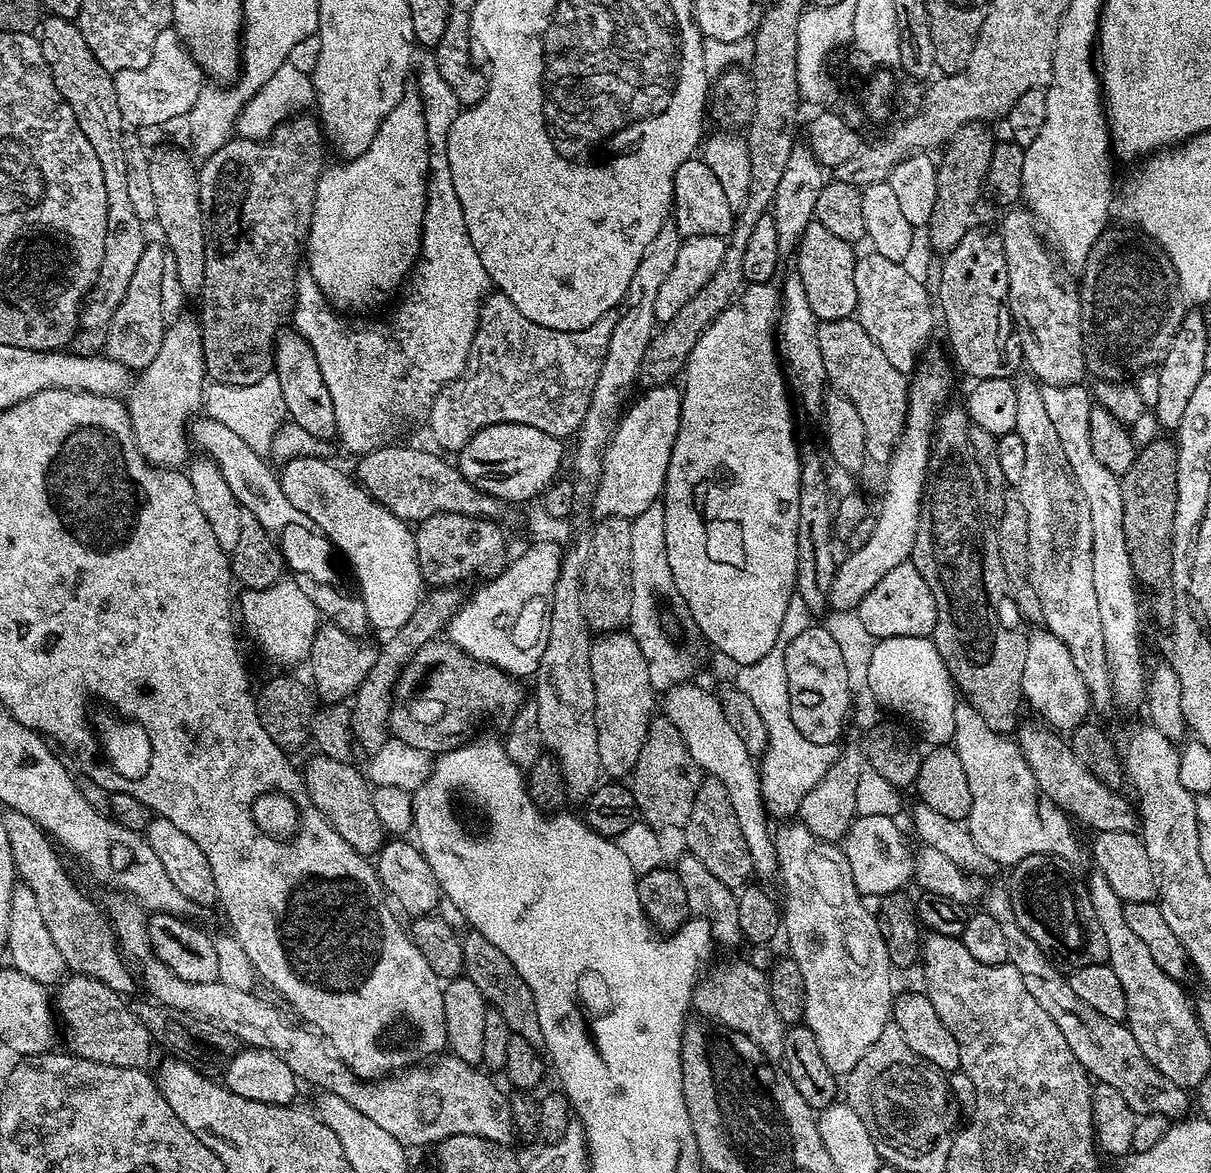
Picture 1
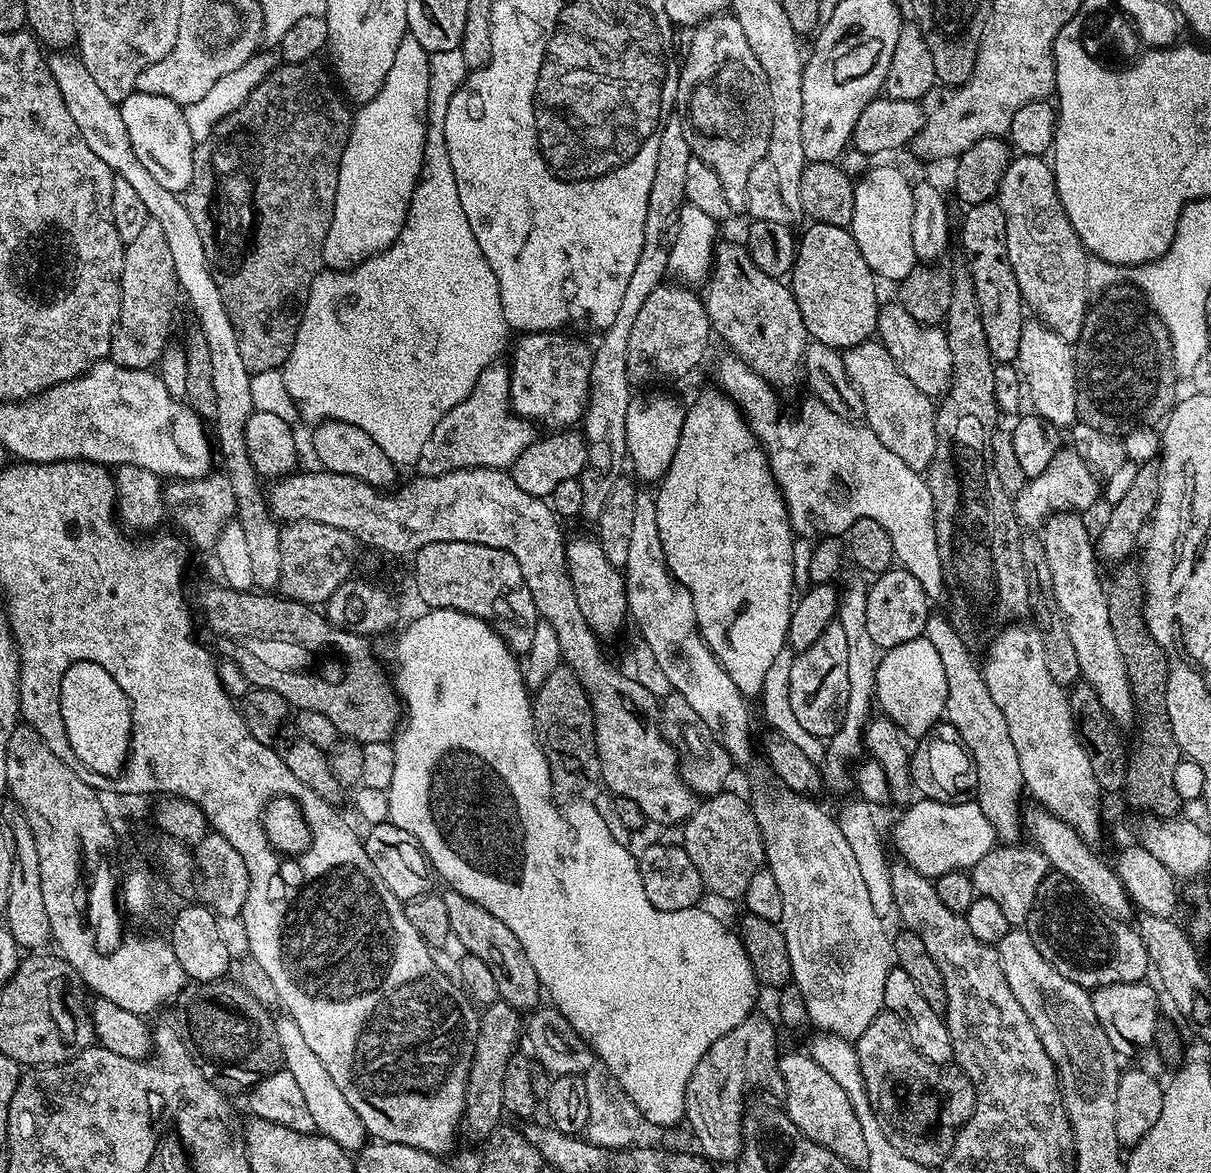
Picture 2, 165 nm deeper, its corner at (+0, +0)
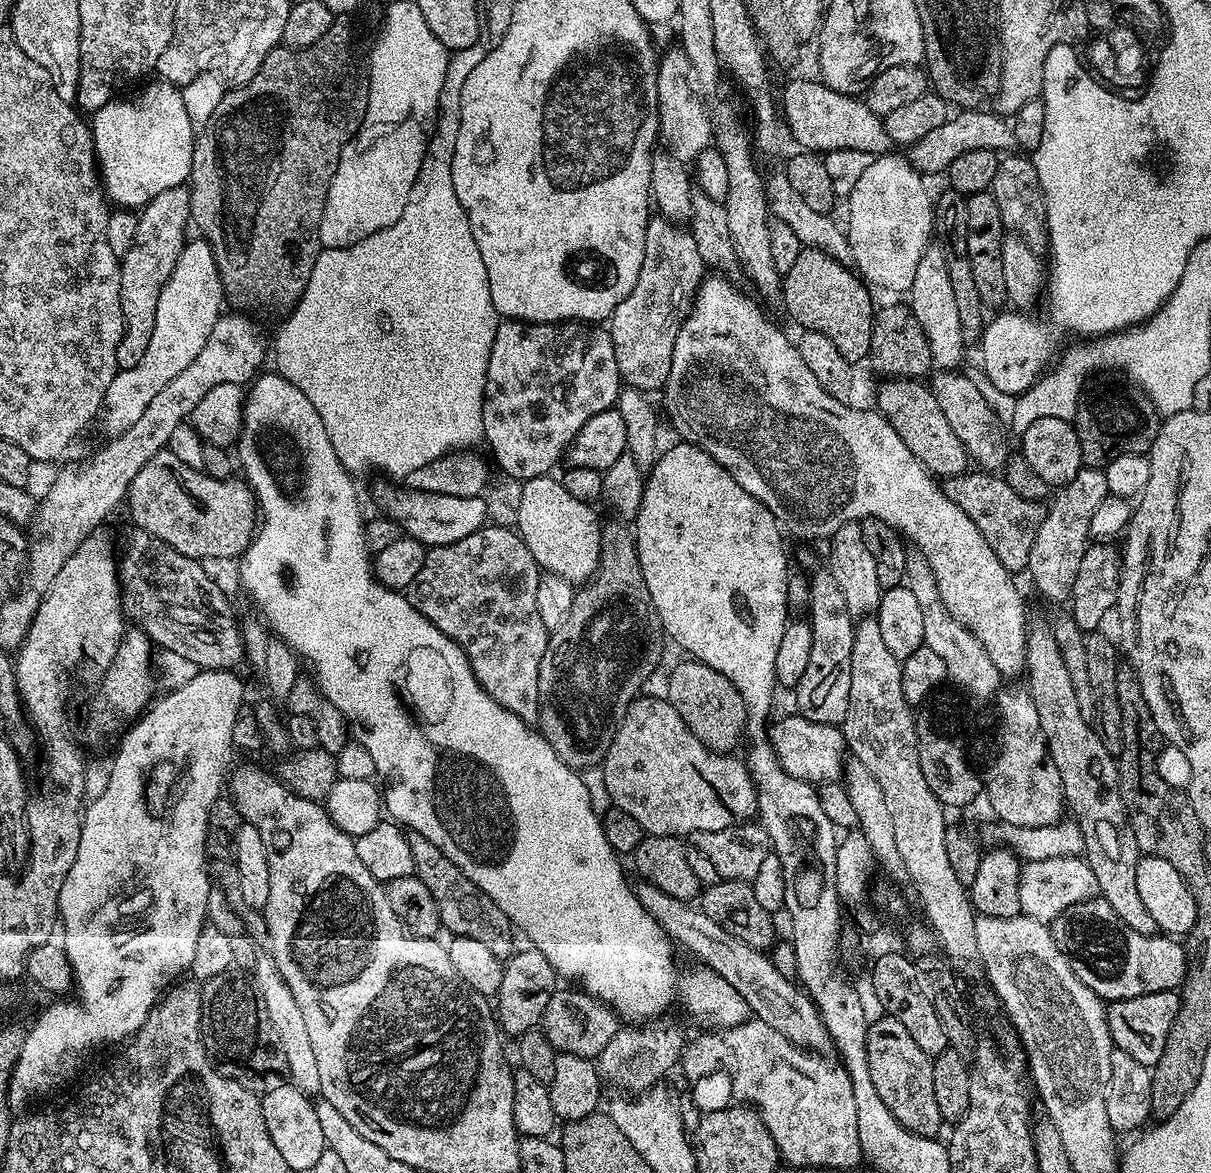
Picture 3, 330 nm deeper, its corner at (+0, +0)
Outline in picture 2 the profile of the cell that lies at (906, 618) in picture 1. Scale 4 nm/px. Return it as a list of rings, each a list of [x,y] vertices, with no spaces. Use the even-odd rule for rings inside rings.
[[[899,566],[879,573],[873,580],[876,581],[870,584],[866,598],[866,627],[870,638],[874,638],[877,649],[887,650],[902,646],[902,642],[910,642],[922,636],[930,615],[930,601],[926,590],[922,590],[922,582],[918,582],[914,574]]]

